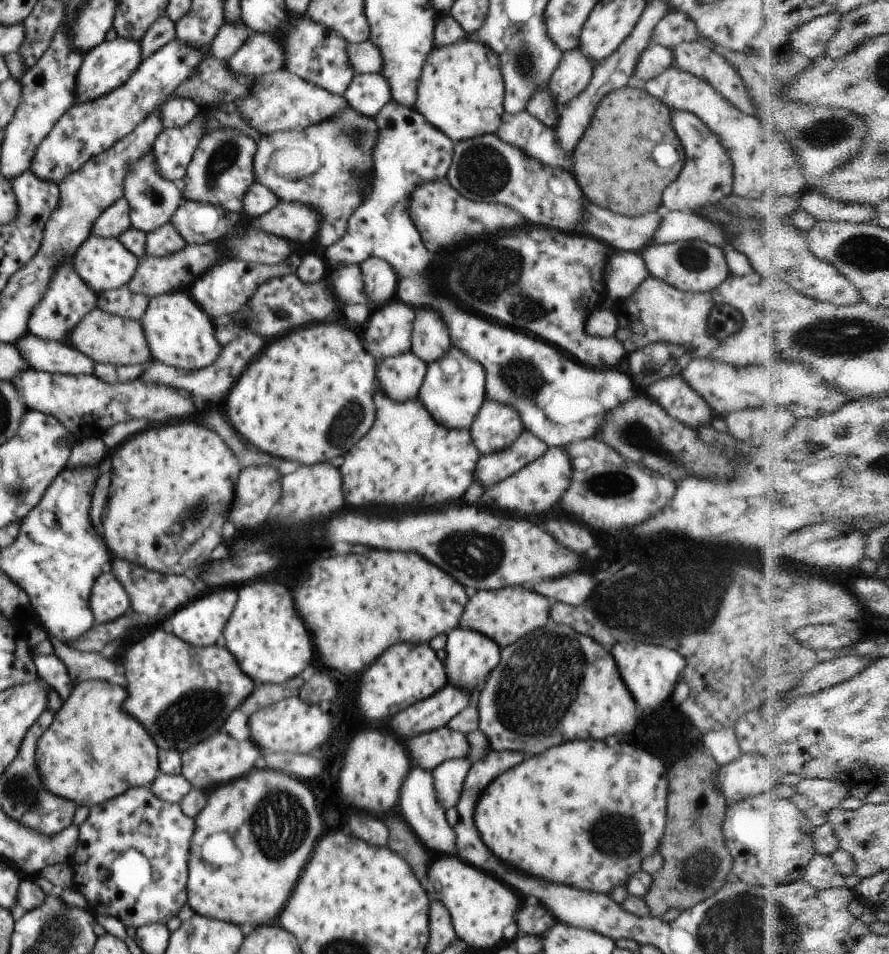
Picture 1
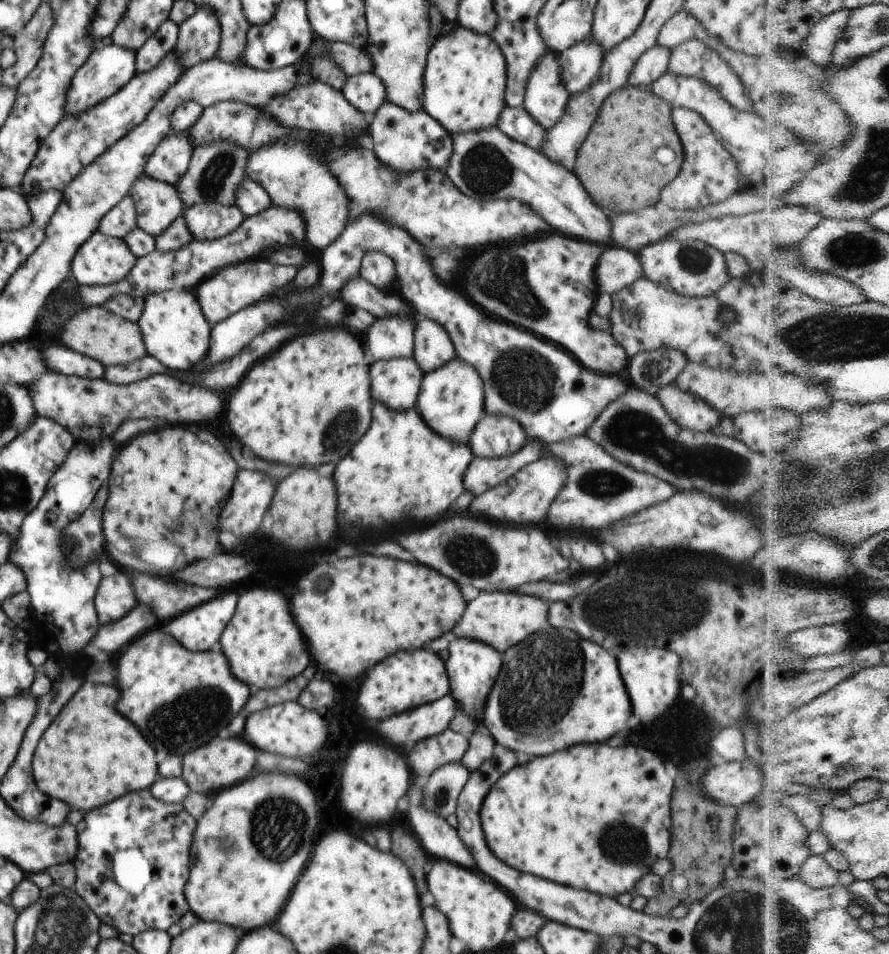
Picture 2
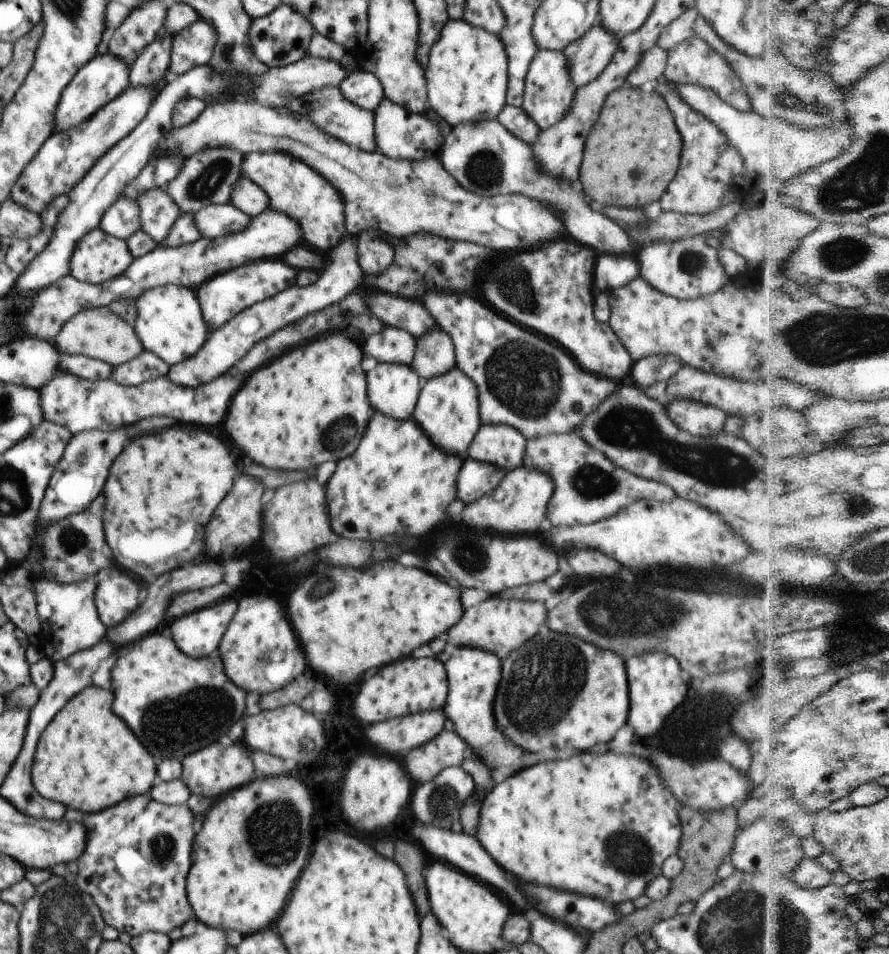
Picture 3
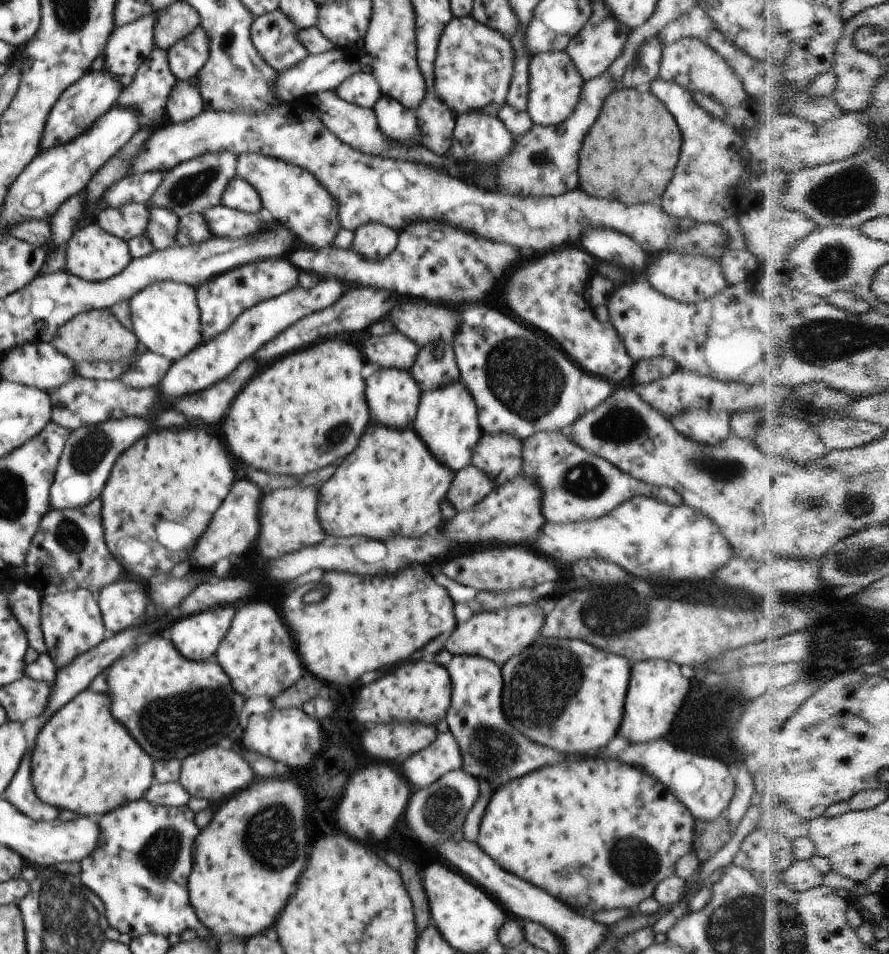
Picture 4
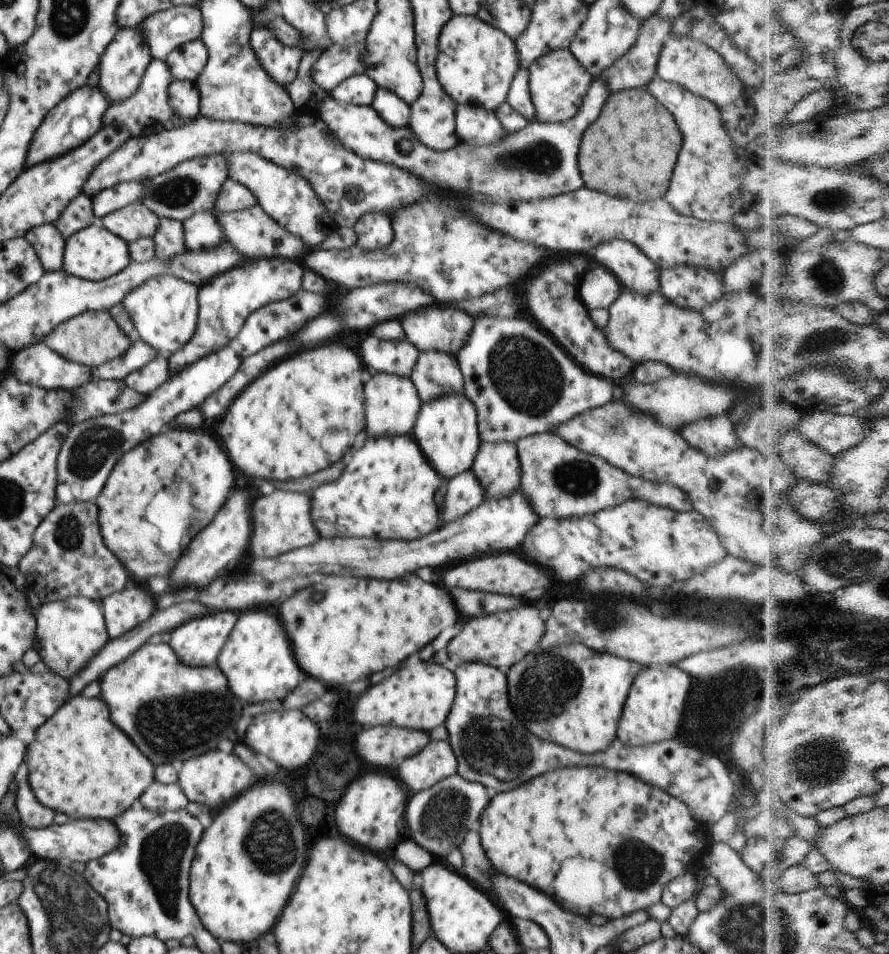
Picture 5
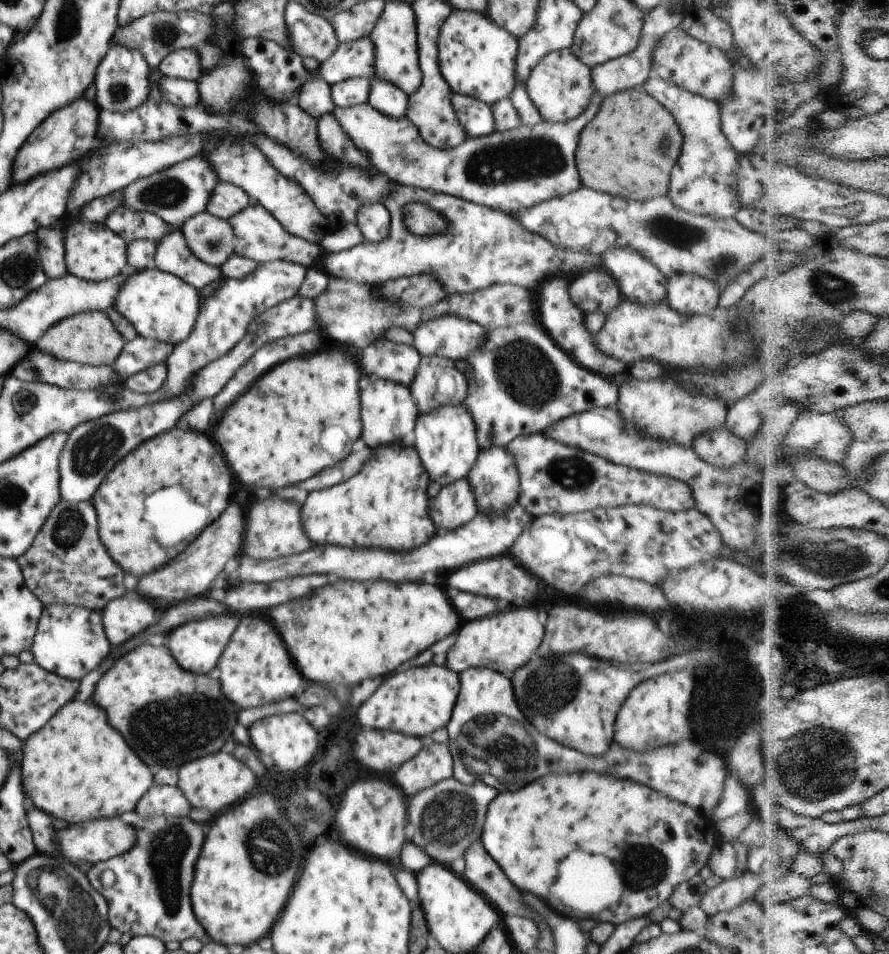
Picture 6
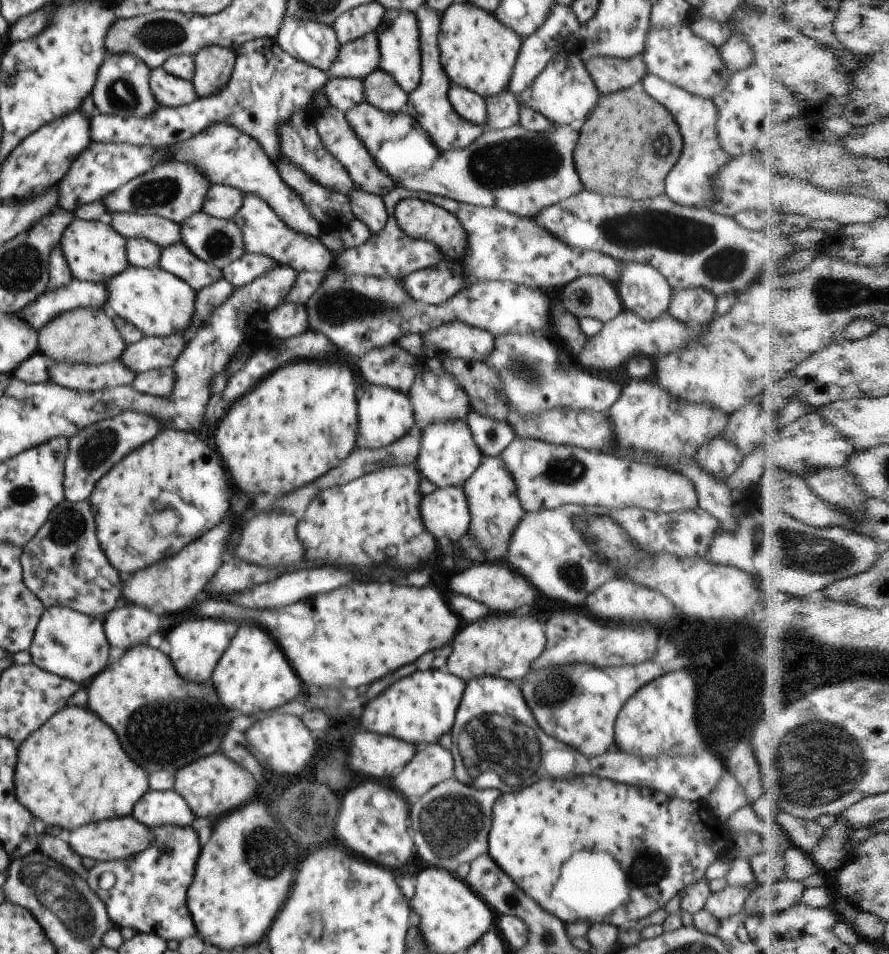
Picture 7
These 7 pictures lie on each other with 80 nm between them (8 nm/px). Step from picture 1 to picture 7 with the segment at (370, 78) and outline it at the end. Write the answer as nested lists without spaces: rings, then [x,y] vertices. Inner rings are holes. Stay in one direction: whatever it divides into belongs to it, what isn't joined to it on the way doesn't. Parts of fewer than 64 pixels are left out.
[[[354,77],[328,78],[323,90],[330,107],[346,112],[364,101],[363,80]]]

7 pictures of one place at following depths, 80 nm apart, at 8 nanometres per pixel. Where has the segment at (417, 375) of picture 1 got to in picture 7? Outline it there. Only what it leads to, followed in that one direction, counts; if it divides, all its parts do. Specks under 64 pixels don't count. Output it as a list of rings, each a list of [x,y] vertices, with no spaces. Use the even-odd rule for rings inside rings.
[[[364,384],[364,394],[358,404],[358,446],[379,449],[401,439],[415,424],[414,413],[408,395],[391,388]]]

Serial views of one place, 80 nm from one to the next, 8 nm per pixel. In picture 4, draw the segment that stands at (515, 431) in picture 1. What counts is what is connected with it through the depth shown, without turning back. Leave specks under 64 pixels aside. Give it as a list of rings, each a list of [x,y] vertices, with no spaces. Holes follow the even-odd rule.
[[[508,433],[482,434],[471,464],[487,474],[496,487],[522,474],[522,441]]]

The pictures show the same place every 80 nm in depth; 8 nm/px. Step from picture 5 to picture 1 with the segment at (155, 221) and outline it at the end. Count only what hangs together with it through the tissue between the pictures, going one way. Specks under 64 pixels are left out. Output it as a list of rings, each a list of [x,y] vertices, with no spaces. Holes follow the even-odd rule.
[[[124,197],[119,198],[95,220],[91,234],[104,238],[119,238],[132,227],[130,212],[129,202]]]

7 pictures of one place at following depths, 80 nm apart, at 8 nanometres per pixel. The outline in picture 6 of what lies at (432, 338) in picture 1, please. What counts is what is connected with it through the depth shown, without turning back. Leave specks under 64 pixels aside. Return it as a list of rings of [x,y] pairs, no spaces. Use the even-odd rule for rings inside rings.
[[[421,357],[409,386],[419,414],[445,405],[465,404],[468,383],[453,362],[444,357]]]

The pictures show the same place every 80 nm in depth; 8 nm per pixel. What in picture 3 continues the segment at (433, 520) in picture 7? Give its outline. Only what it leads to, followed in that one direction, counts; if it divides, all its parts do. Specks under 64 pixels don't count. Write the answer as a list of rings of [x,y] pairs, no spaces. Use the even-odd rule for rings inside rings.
[[[466,459],[456,479],[456,499],[465,505],[492,492],[504,478],[506,472],[492,465]]]

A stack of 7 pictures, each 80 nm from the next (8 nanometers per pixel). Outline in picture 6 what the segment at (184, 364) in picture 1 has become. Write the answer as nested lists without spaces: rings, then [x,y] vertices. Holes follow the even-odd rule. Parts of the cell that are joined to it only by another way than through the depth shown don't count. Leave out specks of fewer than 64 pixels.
[[[154,267],[128,275],[120,285],[113,307],[135,326],[140,336],[176,346],[192,332],[201,298],[199,292],[184,279]]]

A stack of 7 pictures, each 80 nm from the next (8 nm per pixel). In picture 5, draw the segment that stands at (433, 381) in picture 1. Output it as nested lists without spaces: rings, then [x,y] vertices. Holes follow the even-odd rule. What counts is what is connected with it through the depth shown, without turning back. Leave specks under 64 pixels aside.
[[[463,393],[444,395],[424,403],[414,423],[412,438],[418,443],[428,464],[444,482],[470,471],[481,443],[477,425],[477,412],[471,400]]]

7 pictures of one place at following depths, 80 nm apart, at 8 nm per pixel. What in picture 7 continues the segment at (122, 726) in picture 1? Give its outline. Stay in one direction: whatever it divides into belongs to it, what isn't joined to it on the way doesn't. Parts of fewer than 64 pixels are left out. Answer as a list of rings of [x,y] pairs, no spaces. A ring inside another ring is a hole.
[[[64,707],[51,716],[18,746],[18,760],[15,766],[15,793],[20,804],[40,818],[47,826],[60,826],[62,830],[80,828],[90,822],[127,817],[134,805],[149,790],[148,774],[138,768],[128,754],[120,748],[118,736],[108,728],[99,716],[88,708]]]

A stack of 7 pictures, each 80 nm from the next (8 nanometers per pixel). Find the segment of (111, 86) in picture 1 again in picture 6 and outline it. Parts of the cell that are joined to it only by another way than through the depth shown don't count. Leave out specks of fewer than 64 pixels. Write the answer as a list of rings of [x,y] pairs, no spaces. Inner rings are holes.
[[[82,97],[67,107],[54,111],[20,147],[13,164],[12,184],[27,183],[44,173],[71,165],[94,149],[97,146],[95,132],[99,112],[100,108],[95,102],[90,103]]]

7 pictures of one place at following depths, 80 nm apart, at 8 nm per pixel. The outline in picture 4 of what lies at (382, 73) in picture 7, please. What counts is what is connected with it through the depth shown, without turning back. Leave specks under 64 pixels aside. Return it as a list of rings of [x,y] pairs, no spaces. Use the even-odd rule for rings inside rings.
[[[380,95],[373,106],[378,126],[391,141],[410,141],[422,145],[420,129],[413,110],[388,95]]]

